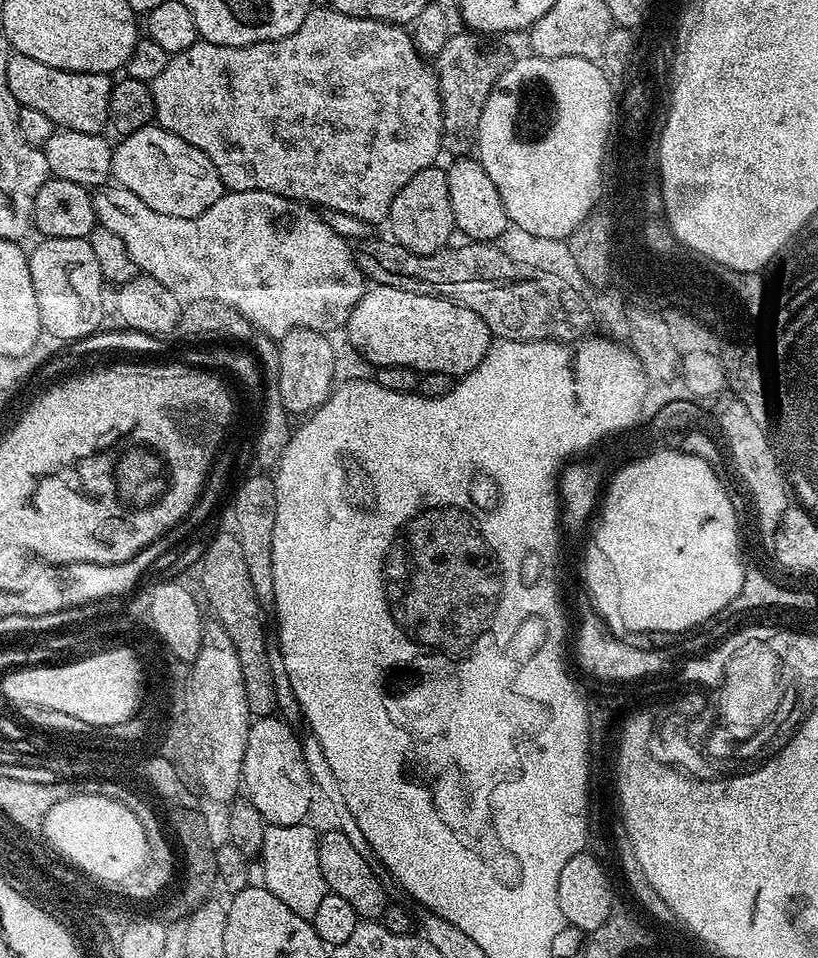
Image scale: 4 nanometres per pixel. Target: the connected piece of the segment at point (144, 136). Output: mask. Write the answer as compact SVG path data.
M149 126L123 137L112 150L111 179L120 187L138 194L150 210L170 214L174 218L194 218L223 196L226 189L214 162L190 142L170 134L159 126Z

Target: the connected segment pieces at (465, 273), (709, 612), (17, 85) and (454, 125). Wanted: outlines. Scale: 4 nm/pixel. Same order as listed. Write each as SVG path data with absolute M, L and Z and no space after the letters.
M391 238L366 241L356 252L356 265L373 285L394 286L398 290L410 290L423 296L426 296L426 282L444 284L462 280L490 280L510 274L510 262L504 256L495 255L490 248L465 248L463 243L459 243L457 246L440 248L434 254L414 254Z
M667 452L652 456L652 460L644 460L644 464L636 464L636 468L628 468L628 472L620 472L620 480L612 484L612 496L606 501L604 524L598 526L598 534L604 552L612 556L612 564L616 564L616 572L620 572L620 588L624 588L624 620L628 620L632 628L680 628L685 634L691 633L692 628L716 618L743 590L746 564L740 557L742 547L736 542L736 528L732 528L732 508L728 508L728 500L724 500L724 492L720 492L720 484L716 484L712 472L708 472L700 460L692 460L692 456L672 456L672 452Z
M12 52L6 66L6 82L17 105L46 114L57 129L95 136L109 127L108 111L114 80L107 72L58 70L46 66L46 62L26 58L26 54L21 52Z
M471 30L453 31L452 37L442 46L434 58L436 76L440 79L440 97L444 106L444 144L452 147L456 154L464 154L476 142L478 126L482 122L482 110L495 88L502 63L488 49L487 39Z

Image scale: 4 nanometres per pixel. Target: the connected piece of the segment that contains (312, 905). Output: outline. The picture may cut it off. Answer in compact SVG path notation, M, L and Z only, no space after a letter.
M308 822L278 826L277 824L265 827L264 845L259 854L264 860L263 887L274 894L274 898L282 898L294 914L311 918L322 903L322 898L329 893L328 883L322 874L320 865L320 841L317 829Z

